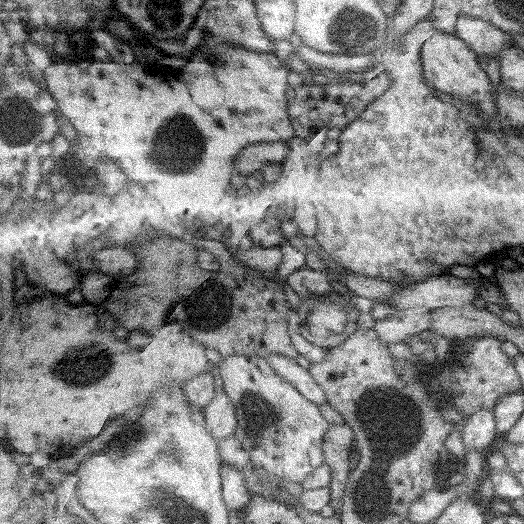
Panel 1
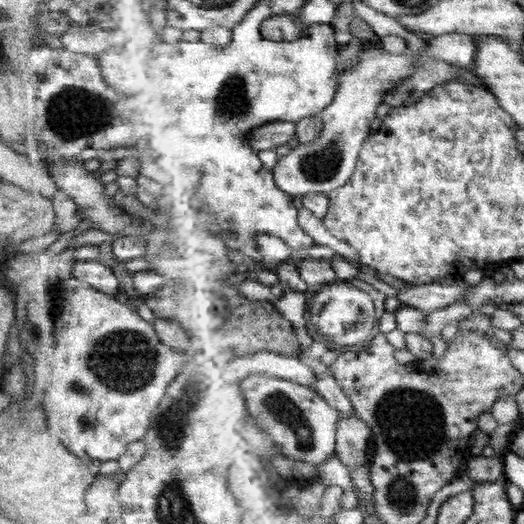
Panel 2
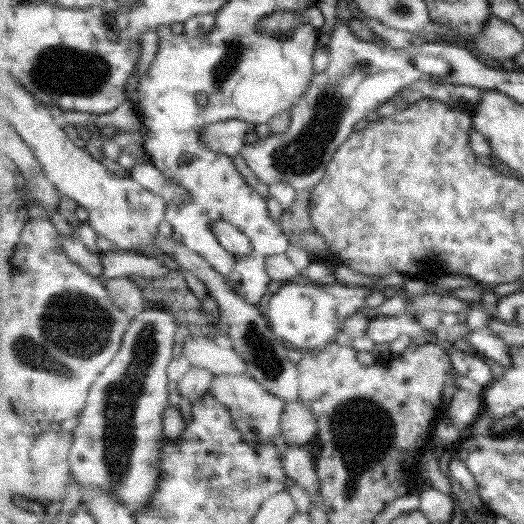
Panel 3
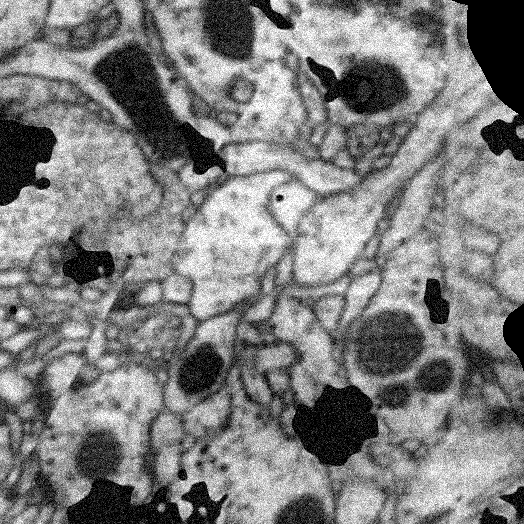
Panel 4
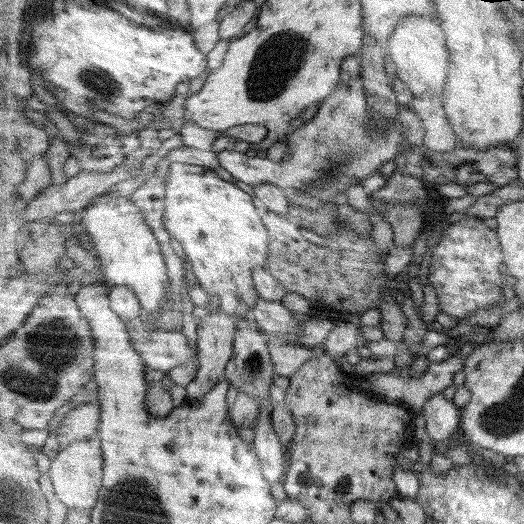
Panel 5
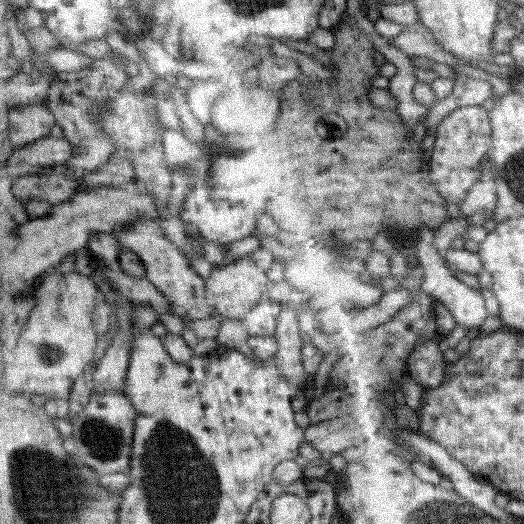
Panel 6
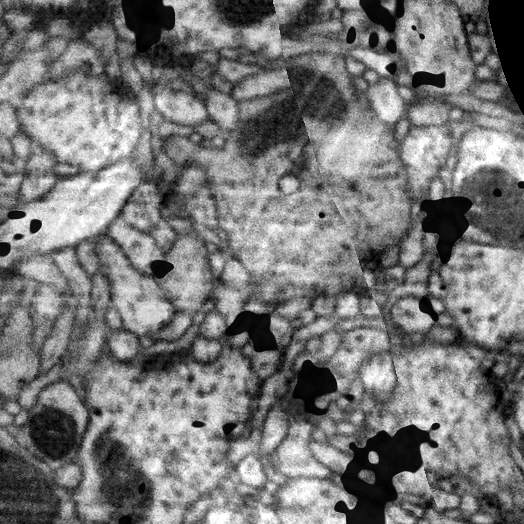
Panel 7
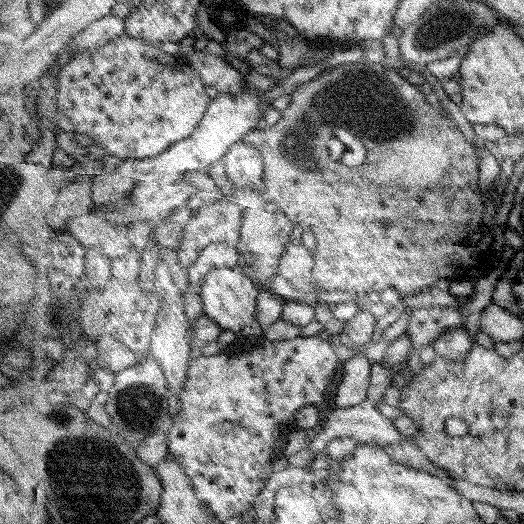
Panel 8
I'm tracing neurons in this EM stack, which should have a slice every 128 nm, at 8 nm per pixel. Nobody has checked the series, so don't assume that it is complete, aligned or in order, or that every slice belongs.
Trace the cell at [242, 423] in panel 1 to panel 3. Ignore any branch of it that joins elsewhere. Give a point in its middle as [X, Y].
[258, 413]

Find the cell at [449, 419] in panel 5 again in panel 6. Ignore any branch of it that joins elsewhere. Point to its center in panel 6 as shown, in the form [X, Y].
[469, 308]

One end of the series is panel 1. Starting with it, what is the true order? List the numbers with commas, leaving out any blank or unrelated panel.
1, 2, 3, 4, 5, 6, 7, 8

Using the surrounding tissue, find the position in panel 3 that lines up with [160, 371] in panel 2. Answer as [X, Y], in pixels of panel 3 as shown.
[113, 338]

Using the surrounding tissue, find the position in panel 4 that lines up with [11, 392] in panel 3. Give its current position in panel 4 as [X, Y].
[447, 410]

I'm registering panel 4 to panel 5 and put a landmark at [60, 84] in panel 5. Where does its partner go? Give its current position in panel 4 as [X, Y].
[403, 88]

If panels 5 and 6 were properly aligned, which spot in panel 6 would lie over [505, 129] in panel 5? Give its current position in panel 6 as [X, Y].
[481, 8]

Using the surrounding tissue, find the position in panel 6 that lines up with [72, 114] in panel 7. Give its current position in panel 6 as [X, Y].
[112, 109]

